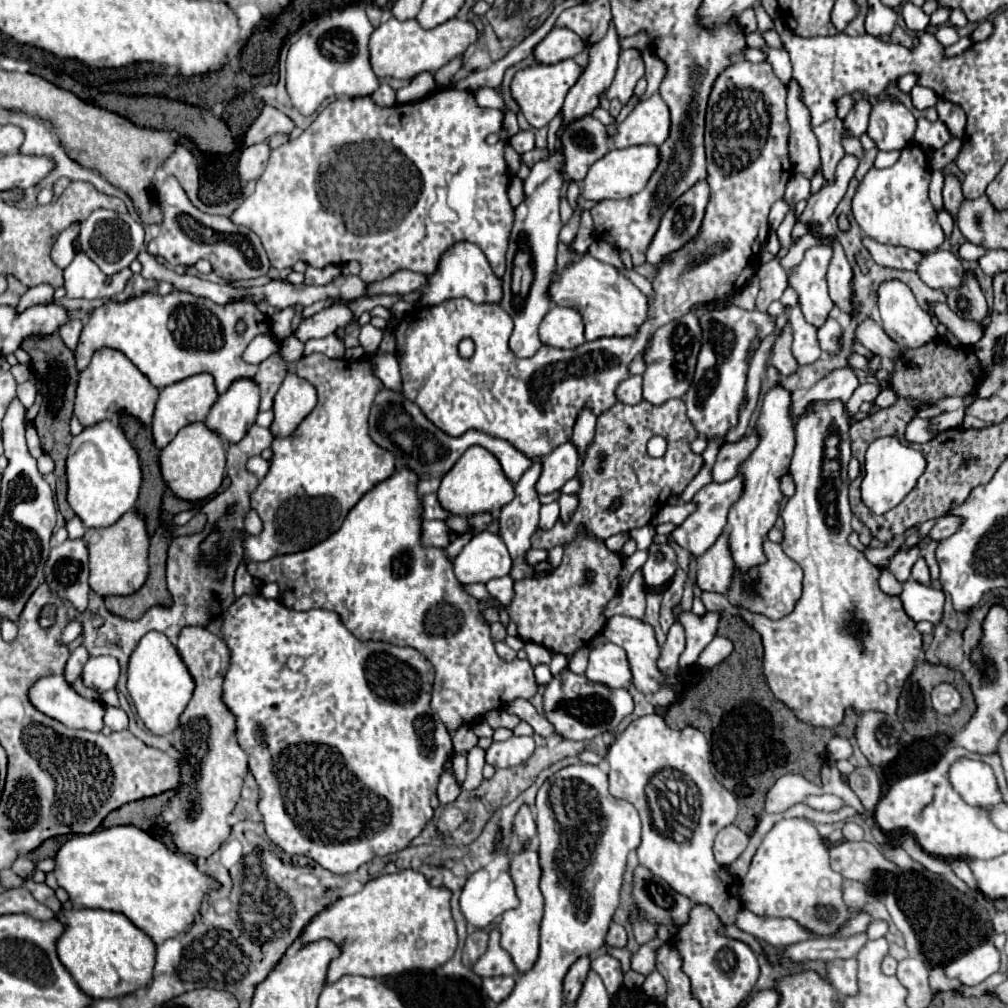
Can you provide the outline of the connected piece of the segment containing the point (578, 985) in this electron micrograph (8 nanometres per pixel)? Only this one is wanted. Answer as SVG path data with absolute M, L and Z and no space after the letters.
M580 957L572 967L570 973L564 977L564 1003L574 1007L578 1001L578 995L582 991L582 985L586 981L586 975L590 971L590 959Z

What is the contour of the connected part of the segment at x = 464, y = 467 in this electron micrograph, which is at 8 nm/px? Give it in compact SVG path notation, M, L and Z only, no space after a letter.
M478 445L470 447L456 461L456 465L442 477L438 489L438 503L450 515L460 515L460 517L470 517L476 513L500 513L500 509L508 505L512 499L514 499L514 485L506 481L506 475L502 473L498 459L492 453L486 453L486 449Z

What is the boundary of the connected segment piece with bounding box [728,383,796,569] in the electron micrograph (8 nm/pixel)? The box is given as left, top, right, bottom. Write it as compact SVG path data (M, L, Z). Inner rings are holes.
M780 383L774 385L762 399L760 415L754 425L756 435L760 437L758 447L748 455L748 459L740 465L738 473L744 477L744 489L740 499L728 511L728 533L730 533L730 551L734 557L734 565L738 569L750 569L750 565L760 565L766 561L762 551L762 541L768 531L774 527L776 517L780 513L780 479L788 473L792 451L796 445L796 421L792 417L792 397L790 391Z

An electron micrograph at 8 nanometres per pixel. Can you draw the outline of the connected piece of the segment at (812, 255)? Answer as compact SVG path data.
M816 245L804 253L804 259L788 271L788 285L798 293L800 307L808 323L822 325L832 309L826 289L826 265L830 263L830 247Z

